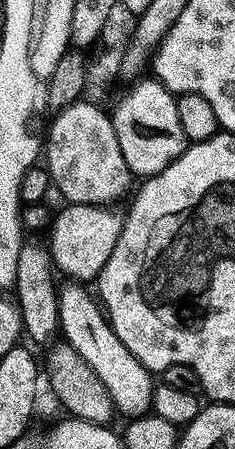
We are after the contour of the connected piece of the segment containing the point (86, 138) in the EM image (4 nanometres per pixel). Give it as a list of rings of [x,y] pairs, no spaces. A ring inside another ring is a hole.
[[[79,99],[53,114],[50,134],[44,137],[44,168],[50,173],[53,188],[59,189],[67,202],[109,206],[125,195],[132,174],[121,154],[111,114],[86,100]]]

